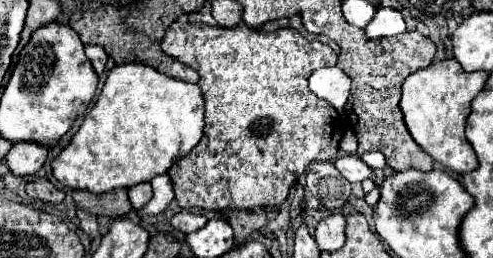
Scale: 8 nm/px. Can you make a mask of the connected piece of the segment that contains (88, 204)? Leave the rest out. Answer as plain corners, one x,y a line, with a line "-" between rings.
117,188
117,190
111,190
107,194
93,194
93,192
87,192
87,190
73,190
71,196
73,196
77,208
87,210
91,214
121,218
131,210
125,188

